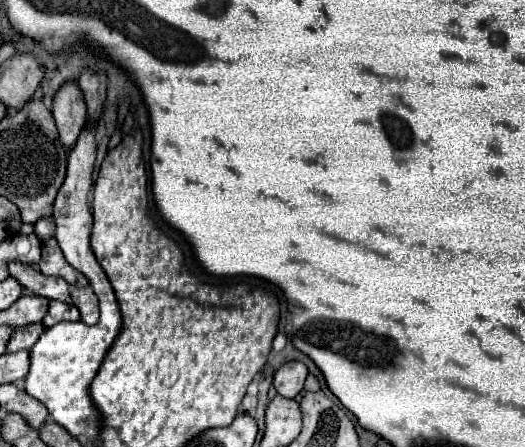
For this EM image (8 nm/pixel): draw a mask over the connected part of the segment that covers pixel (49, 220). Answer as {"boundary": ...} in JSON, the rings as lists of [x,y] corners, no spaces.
{"boundary":[[[52,216],[41,218],[34,225],[34,233],[42,241],[46,242],[54,236],[55,222]]]}

